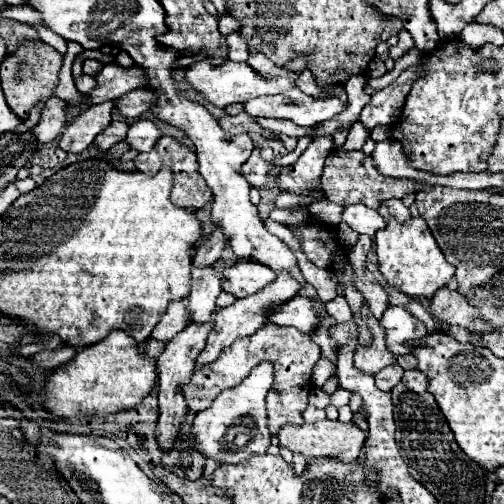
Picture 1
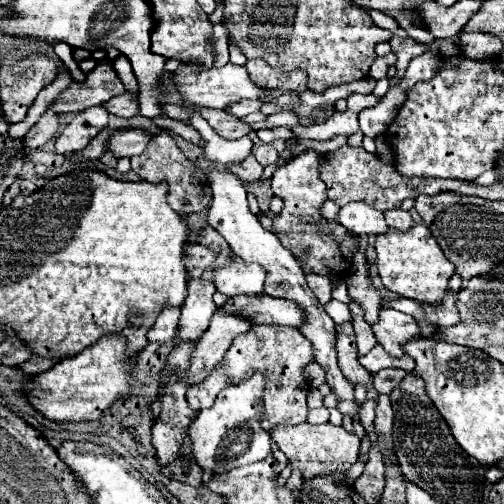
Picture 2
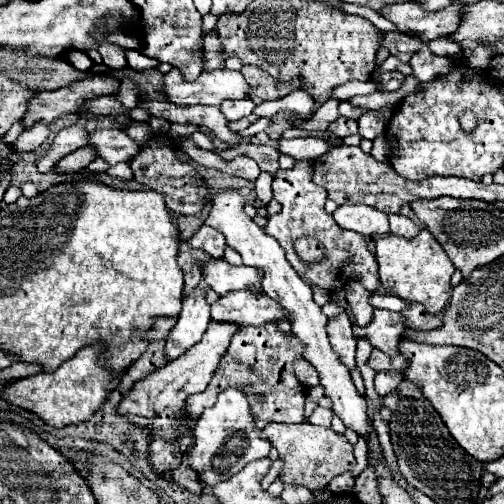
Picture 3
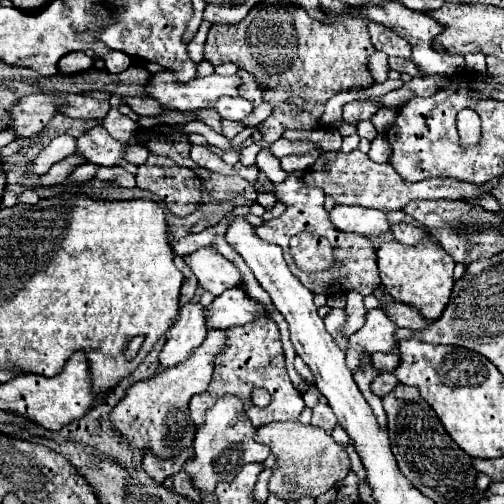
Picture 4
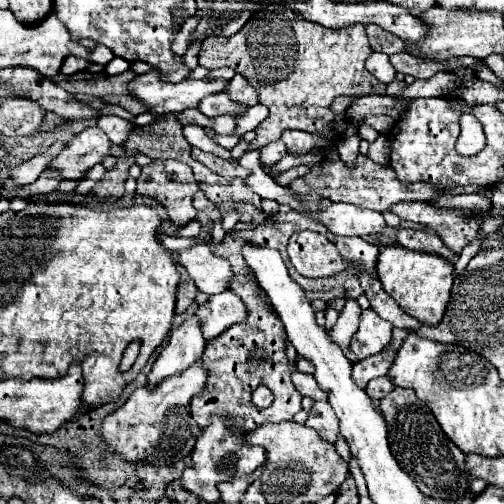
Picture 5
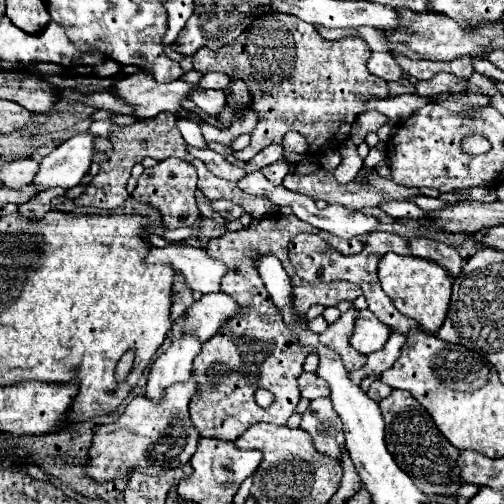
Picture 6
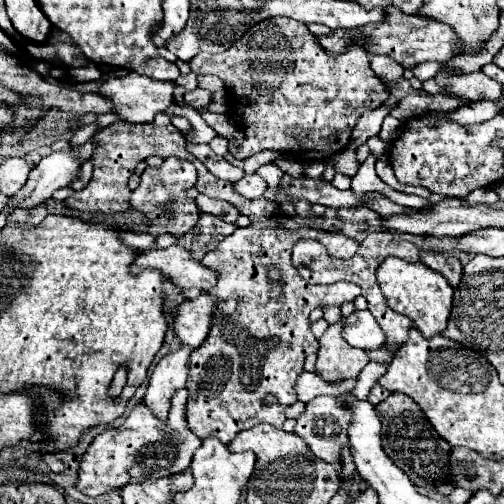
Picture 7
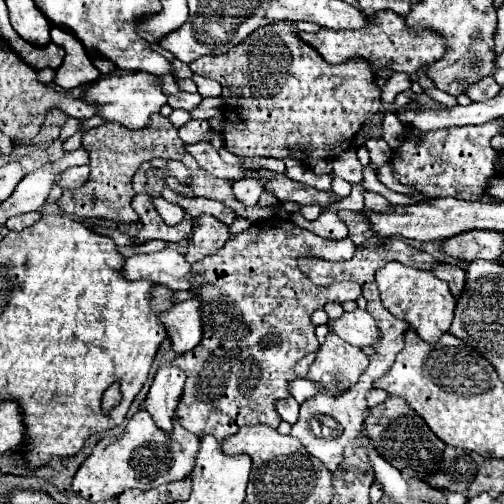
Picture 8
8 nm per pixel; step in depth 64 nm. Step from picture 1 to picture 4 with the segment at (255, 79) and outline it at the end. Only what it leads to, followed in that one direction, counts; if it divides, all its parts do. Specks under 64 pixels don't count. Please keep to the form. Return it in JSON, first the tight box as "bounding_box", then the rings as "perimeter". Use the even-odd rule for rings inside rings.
{"bounding_box":[146,70,240,110],"perimeter":[[[164,70],[150,76],[146,84],[146,94],[154,98],[166,110],[198,110],[214,104],[220,96],[238,96],[240,78],[234,76],[206,76],[188,80],[184,84],[174,80],[174,74]]]}

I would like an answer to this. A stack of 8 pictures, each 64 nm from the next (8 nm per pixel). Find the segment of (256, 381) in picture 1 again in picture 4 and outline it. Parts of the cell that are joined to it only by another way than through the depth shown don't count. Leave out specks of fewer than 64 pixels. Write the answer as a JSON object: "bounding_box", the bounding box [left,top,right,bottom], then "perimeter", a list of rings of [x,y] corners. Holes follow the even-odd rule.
{"bounding_box":[184,396,270,494],"perimeter":[[[224,396],[216,402],[212,410],[206,412],[204,426],[198,428],[194,438],[194,458],[184,464],[184,472],[190,476],[190,482],[196,490],[204,494],[214,494],[214,488],[220,480],[230,480],[230,476],[238,476],[238,472],[252,462],[264,462],[270,454],[266,444],[254,442],[256,428],[248,424],[244,416],[242,402],[236,396]]]}

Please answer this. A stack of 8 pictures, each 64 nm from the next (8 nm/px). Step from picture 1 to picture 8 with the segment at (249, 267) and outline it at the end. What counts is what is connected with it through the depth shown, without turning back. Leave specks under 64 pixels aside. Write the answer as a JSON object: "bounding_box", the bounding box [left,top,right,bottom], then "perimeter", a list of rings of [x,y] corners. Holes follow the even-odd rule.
{"bounding_box":[122,248,204,290],"perimeter":[[[172,248],[130,256],[122,268],[126,280],[152,280],[152,284],[164,284],[172,290],[190,290],[190,286],[204,282],[200,276],[190,280],[190,272],[192,266]]]}

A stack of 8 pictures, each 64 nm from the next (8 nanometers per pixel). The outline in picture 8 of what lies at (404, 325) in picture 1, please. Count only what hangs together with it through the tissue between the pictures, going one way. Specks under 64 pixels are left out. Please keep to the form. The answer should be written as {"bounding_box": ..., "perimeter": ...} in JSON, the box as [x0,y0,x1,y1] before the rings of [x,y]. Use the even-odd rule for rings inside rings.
{"bounding_box":[328,308,380,348],"perimeter":[[[356,308],[354,312],[344,312],[338,320],[330,320],[328,330],[336,332],[336,336],[358,348],[372,346],[376,340],[380,340],[374,318],[360,308]]]}

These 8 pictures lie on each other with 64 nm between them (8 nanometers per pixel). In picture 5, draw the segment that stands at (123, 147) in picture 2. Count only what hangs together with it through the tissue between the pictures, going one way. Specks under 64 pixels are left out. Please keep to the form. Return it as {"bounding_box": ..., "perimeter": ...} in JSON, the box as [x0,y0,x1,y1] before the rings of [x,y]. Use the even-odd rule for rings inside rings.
{"bounding_box":[48,126,110,180],"perimeter":[[[92,126],[66,142],[64,152],[60,152],[48,168],[58,170],[60,180],[82,180],[82,176],[106,156],[110,156],[110,140],[100,128]]]}

